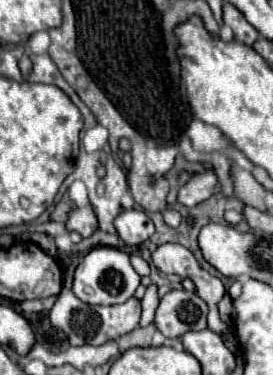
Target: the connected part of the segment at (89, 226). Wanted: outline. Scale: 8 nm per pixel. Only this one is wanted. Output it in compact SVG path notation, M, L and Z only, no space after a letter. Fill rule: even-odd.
M92 206L70 210L66 220L66 230L78 232L82 238L92 236L98 230L98 220L96 220L96 214L92 212Z

